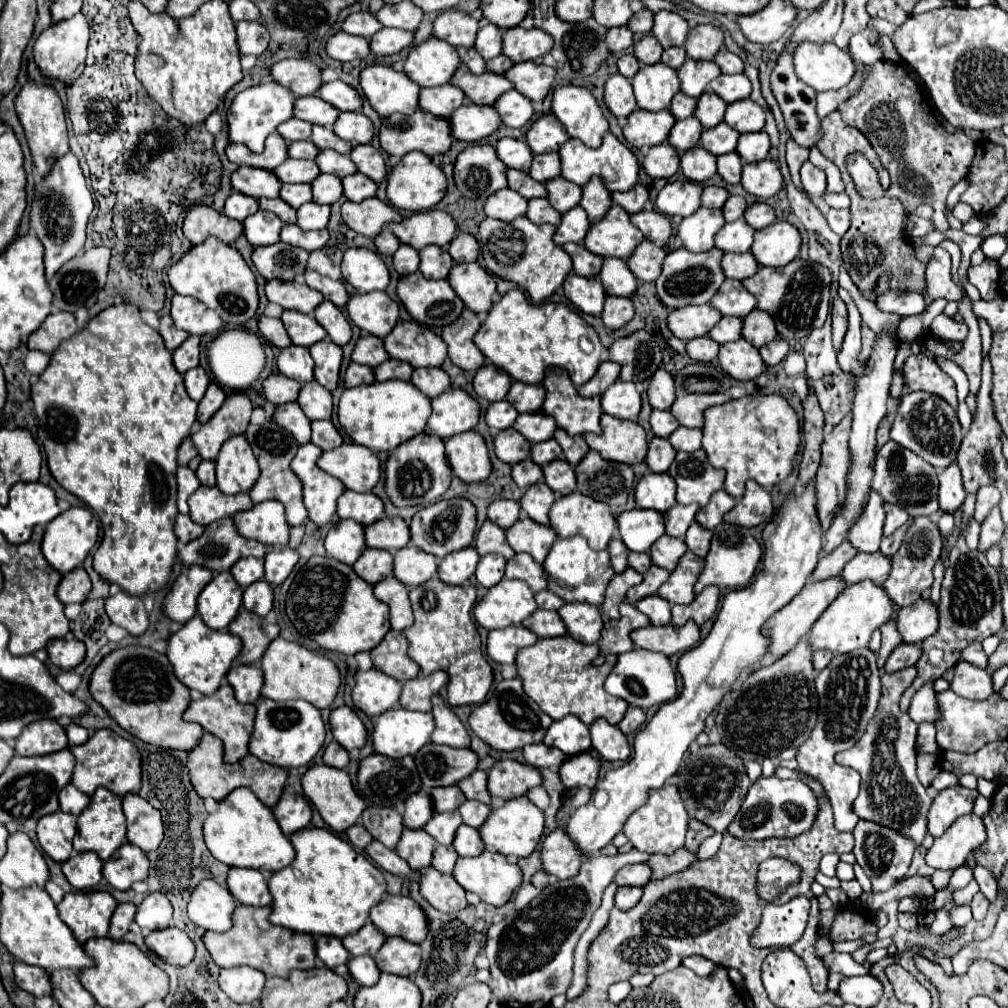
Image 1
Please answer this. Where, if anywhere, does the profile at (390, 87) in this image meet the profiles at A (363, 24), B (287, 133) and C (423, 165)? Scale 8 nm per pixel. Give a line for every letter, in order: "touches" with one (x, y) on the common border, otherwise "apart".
A: apart
B: apart
C: apart

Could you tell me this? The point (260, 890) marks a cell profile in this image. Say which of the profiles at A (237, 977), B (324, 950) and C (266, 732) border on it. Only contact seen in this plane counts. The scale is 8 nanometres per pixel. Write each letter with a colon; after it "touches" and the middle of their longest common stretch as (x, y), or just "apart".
A: apart
B: apart
C: apart

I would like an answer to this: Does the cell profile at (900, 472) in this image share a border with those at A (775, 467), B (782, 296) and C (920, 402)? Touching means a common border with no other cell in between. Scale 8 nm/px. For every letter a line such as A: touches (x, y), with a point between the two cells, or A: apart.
A: apart
B: apart
C: touches (915, 453)

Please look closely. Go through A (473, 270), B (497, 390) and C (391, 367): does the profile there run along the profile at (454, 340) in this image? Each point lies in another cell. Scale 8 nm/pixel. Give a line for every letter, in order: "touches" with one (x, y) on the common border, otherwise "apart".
A: touches (470, 310)
B: touches (480, 367)
C: apart

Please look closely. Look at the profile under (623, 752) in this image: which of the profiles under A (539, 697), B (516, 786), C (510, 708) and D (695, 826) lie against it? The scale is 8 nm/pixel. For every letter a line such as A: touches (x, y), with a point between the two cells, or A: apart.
A: touches (606, 720)
B: apart
C: apart
D: apart

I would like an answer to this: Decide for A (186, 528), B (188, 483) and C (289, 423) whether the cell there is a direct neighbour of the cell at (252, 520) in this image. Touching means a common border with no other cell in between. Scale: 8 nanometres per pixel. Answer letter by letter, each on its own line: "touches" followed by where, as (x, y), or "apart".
A: apart
B: apart
C: apart

